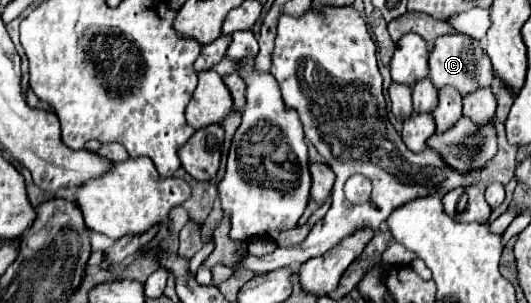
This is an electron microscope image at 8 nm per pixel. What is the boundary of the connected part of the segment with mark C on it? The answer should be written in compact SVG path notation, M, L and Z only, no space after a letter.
M449 34L437 38L431 54L429 54L429 80L435 84L437 90L445 86L453 86L461 92L461 96L467 96L479 88L489 88L493 82L493 66L489 56L483 52L477 40L473 40L467 34Z

